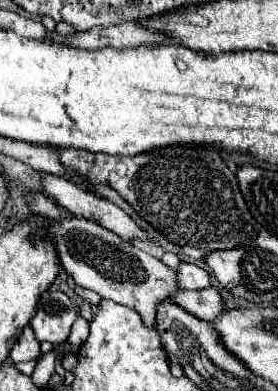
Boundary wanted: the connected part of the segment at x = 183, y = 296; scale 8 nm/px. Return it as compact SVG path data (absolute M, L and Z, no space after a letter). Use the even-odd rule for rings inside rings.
M205 288L205 290L183 290L171 296L179 306L187 308L187 312L195 314L201 320L215 322L223 310L227 310L223 296L217 288Z

